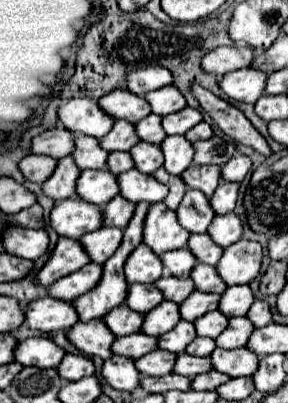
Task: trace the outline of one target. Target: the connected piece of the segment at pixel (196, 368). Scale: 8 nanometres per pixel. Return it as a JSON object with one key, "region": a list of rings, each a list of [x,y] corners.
{"region":[[[187,353],[179,355],[179,361],[175,363],[175,373],[185,377],[195,377],[199,373],[207,373],[213,369],[211,357],[193,357]]]}

